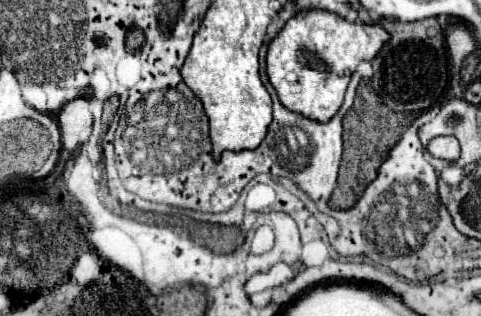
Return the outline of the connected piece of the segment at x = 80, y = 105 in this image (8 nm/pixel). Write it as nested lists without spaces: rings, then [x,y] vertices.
[[[74,99],[66,103],[58,115],[60,133],[62,133],[62,151],[60,161],[66,161],[80,143],[80,135],[92,129],[90,103],[86,99]]]

